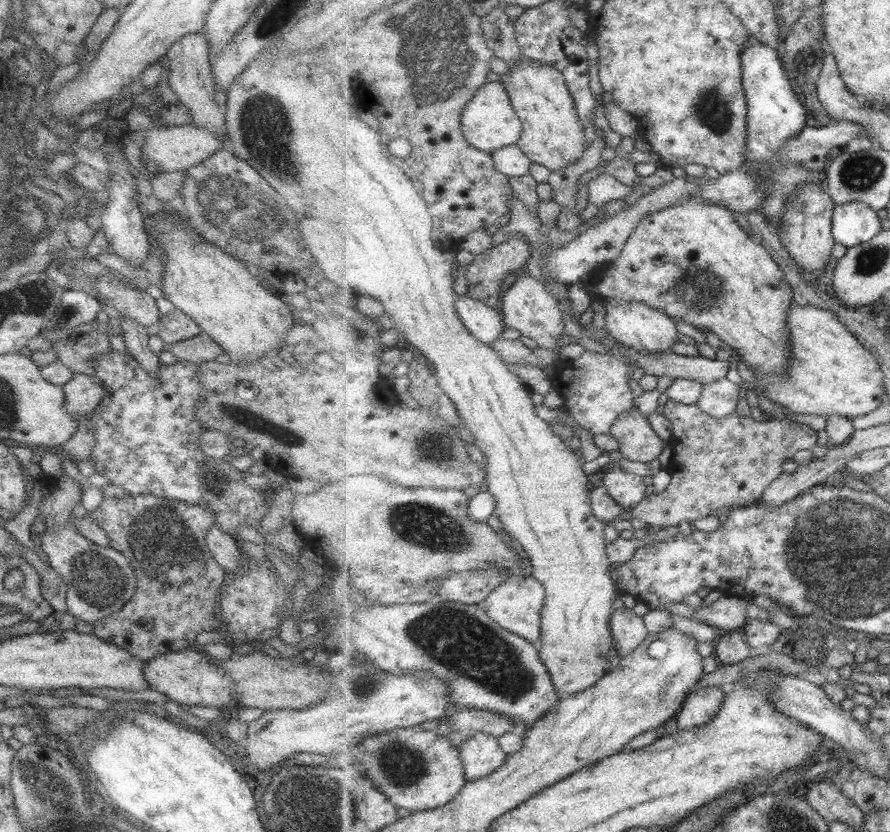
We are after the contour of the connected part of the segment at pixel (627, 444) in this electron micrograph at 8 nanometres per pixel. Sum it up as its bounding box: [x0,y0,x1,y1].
[610,409,665,466]

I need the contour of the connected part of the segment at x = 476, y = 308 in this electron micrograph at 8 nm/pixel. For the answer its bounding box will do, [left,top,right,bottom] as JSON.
[456,293,507,346]

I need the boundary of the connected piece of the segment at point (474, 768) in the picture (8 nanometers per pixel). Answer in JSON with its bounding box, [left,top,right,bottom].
[461,733,509,781]

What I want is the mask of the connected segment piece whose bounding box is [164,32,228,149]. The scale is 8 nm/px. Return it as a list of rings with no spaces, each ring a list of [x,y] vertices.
[[[199,32],[187,33],[171,43],[164,55],[169,60],[168,85],[178,98],[178,102],[189,109],[191,122],[195,126],[206,128],[217,135],[224,149],[228,148],[226,135],[224,134],[224,111],[213,101],[215,82],[210,67],[208,56],[208,44]]]

